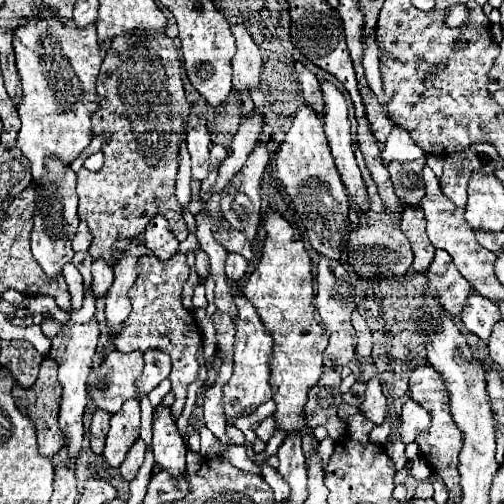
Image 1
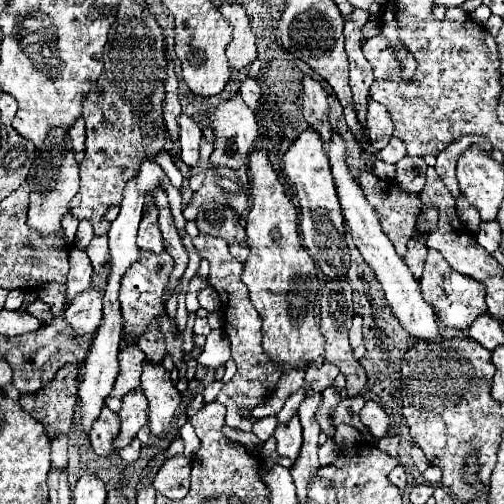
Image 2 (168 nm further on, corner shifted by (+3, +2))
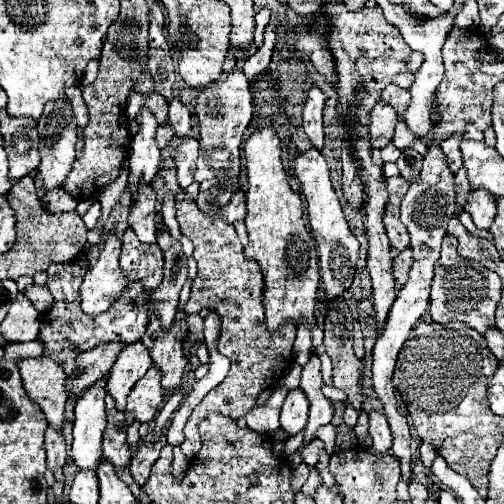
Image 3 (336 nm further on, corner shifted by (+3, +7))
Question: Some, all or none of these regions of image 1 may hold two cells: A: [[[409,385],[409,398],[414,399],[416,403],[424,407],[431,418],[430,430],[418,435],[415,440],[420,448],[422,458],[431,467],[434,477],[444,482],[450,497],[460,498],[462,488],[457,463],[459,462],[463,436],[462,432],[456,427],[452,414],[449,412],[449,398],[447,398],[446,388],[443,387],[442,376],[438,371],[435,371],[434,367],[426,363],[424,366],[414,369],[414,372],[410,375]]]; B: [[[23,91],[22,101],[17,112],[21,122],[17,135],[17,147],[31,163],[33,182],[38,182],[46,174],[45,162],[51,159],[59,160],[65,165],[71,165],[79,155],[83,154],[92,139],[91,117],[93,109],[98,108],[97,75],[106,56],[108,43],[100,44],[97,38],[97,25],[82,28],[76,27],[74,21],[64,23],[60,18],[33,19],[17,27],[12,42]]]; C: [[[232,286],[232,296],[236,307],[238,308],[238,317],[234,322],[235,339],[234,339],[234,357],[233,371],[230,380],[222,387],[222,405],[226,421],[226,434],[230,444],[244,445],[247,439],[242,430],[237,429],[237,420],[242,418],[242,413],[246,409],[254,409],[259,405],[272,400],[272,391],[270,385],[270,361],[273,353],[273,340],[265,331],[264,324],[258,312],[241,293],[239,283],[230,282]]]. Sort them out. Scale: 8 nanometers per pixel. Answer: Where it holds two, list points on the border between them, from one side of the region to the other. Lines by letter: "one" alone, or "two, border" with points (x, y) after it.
A: one
B: one
C: one

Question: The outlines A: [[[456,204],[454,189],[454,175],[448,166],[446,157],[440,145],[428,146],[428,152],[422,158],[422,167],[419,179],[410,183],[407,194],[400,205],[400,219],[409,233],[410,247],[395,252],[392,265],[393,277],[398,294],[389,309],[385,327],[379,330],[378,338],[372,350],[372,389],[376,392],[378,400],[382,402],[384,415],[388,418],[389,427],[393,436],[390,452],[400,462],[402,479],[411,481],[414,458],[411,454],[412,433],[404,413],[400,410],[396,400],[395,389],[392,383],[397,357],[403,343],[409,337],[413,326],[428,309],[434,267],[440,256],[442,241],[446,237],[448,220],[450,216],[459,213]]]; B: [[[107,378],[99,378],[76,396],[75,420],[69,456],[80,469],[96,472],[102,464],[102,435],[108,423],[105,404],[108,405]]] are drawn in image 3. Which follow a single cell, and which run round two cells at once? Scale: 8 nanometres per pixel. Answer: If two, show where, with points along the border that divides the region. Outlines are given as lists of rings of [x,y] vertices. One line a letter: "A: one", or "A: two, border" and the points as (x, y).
A: two, border (411, 247), (412, 264), (406, 281), (399, 288)
B: one

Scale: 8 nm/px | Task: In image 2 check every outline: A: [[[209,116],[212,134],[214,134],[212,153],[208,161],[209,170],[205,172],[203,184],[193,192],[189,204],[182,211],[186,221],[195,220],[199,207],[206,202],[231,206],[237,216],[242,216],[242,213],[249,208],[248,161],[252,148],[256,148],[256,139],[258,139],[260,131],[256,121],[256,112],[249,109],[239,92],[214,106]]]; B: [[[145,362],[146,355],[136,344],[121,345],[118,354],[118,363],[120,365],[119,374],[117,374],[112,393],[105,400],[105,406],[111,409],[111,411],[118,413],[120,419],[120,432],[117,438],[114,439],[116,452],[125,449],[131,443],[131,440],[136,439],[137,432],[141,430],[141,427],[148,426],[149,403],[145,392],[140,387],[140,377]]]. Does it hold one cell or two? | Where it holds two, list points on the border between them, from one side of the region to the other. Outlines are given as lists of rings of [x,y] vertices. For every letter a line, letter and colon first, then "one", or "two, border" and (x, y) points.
A: one
B: two, border (139, 386), (131, 389), (121, 399), (118, 412)

